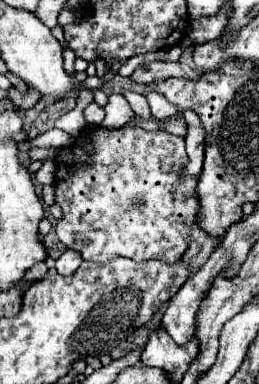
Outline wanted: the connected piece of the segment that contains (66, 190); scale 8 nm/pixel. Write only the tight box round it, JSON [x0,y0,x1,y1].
[55,127,199,263]

